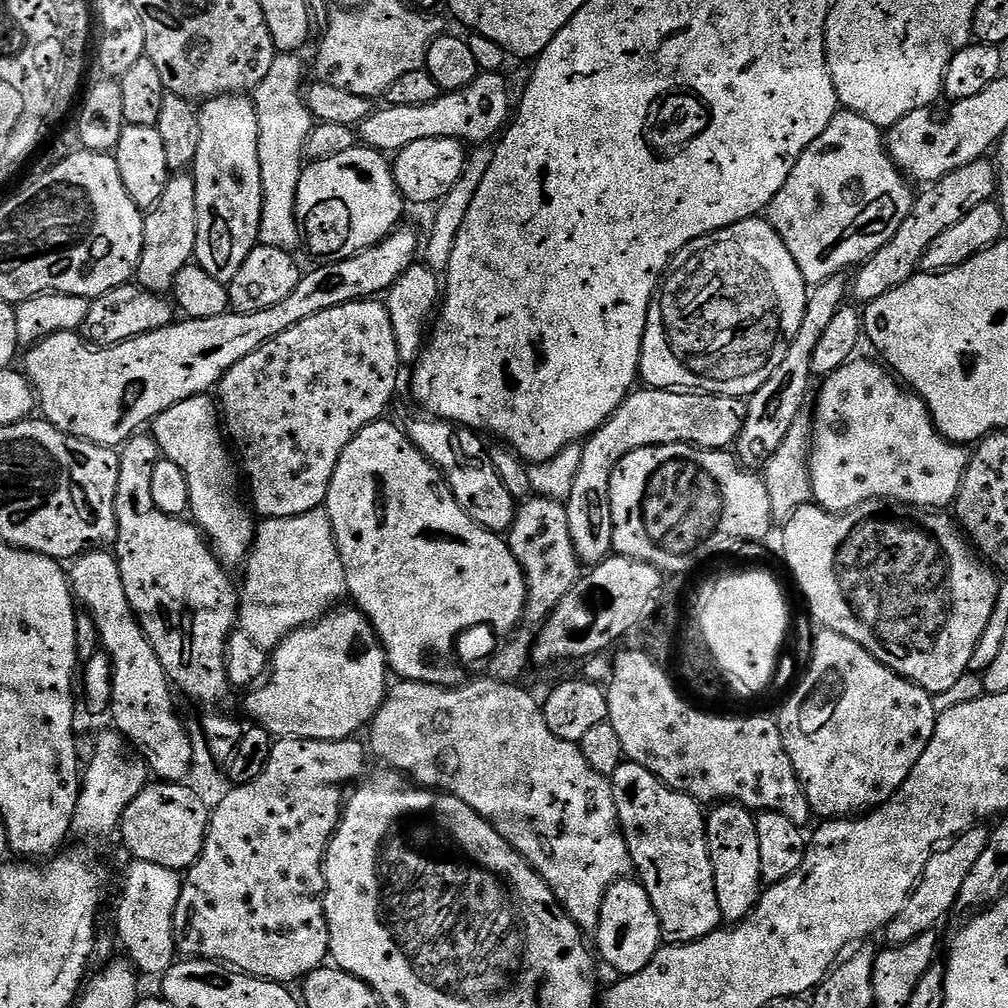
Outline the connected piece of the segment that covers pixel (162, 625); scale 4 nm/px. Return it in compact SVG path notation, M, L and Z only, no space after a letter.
M140 456L137 460L121 459L118 470L118 494L116 495L116 521L118 522L118 534L114 545L114 555L118 562L118 570L122 574L122 586L126 589L126 598L132 607L132 613L136 615L136 621L140 624L140 629L146 634L150 646L154 646L154 654L158 654L158 662L162 662L162 670L166 670L169 681L177 689L180 688L192 700L197 700L200 704L216 704L219 700L224 700L230 693L228 675L226 674L226 658L224 651L228 645L228 637L232 635L238 624L238 588L232 585L232 580L228 577L229 569L220 563L216 553L212 550L212 545L208 543L203 532L196 527L195 523L178 516L167 516L154 506L154 498L150 494L150 460Z

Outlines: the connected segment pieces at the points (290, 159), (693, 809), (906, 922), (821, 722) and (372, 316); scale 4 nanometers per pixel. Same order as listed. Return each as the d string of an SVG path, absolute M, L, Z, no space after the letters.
M277 54L274 58L274 66L270 66L270 70L266 74L266 78L262 78L262 82L254 89L254 103L256 113L258 114L258 166L262 170L262 218L260 219L260 244L266 246L274 246L275 248L295 249L295 244L301 243L300 231L298 230L298 222L296 221L296 198L298 196L298 182L300 181L300 173L306 167L306 157L304 155L304 146L308 141L308 136L311 134L314 121L310 110L304 101L302 89L305 87L306 79L304 80L304 64L300 61L301 57L296 54Z
M631 762L620 764L618 770L614 770L614 774L610 777L610 783L612 786L614 806L616 807L616 817L620 823L620 833L624 835L624 841L632 859L635 875L638 877L641 886L646 890L646 894L650 894L650 902L660 919L661 937L668 944L693 944L694 941L706 938L711 932L717 931L721 927L722 921L720 919L720 911L718 910L718 894L714 890L714 866L710 862L710 850L708 849L706 812L705 809L700 809L703 808L701 801L694 799L692 796L682 794L670 786L666 786L657 776L650 774L650 770L646 770L646 766L638 766Z
M977 826L966 830L947 846L933 851L930 862L926 862L926 870L922 870L920 883L912 891L912 896L906 902L902 914L898 914L898 918L891 920L887 926L886 937L888 936L889 945L914 942L914 938L933 931L939 920L947 918L948 911L951 913L955 909L956 899L962 890L962 882L966 882L974 862L978 862L982 850L986 850L989 835L987 827Z
M820 630L817 633L812 644L812 661L800 685L789 694L778 715L778 723L784 749L790 754L813 817L852 818L879 808L904 785L910 770L914 770L926 746L930 746L930 738L934 738L938 707L925 688L919 688L878 662L878 658L858 646L858 642L850 642L850 638L842 638L837 632Z
M376 298L346 302L342 306L334 306L330 310L322 310L322 314L310 314L310 318L302 318L298 326L290 326L278 338L270 338L254 354L246 354L242 362L230 366L230 370L220 380L218 385L218 408L226 425L226 436L234 449L235 455L241 456L238 468L248 479L248 488L252 491L251 507L257 517L273 520L274 518L290 518L298 514L306 514L310 510L321 507L327 501L330 481L334 478L334 470L338 466L338 458L342 458L342 450L363 428L370 426L375 420L381 419L396 392L396 379L400 376L402 361L398 354L398 342L394 342L394 326L390 326L390 314L387 303Z

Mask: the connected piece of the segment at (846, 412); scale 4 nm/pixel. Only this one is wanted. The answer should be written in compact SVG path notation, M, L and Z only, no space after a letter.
M853 358L834 374L823 377L812 416L812 452L808 455L812 500L828 512L849 512L871 500L906 504L921 510L955 505L968 468L969 449L947 440L936 429L924 401L909 390L883 363Z

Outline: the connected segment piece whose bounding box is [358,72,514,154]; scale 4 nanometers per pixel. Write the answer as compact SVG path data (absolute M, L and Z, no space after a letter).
M500 72L483 73L477 76L474 82L470 82L470 86L457 92L445 92L426 106L394 106L388 104L384 106L381 112L380 109L374 110L370 114L370 118L366 118L358 126L359 139L367 147L385 154L401 152L403 148L410 146L410 142L418 142L422 138L454 138L455 140L463 140L468 146L483 145L488 142L492 135L495 137L509 123L510 113L514 108L513 97L512 100L508 97L508 84L502 77Z

